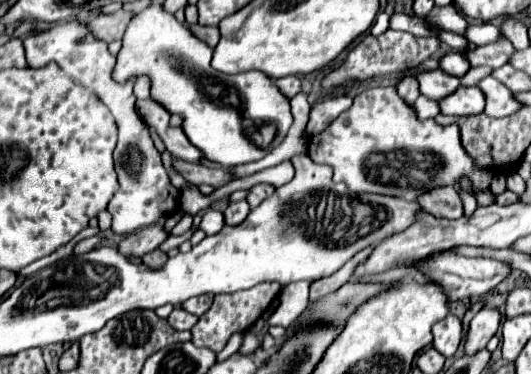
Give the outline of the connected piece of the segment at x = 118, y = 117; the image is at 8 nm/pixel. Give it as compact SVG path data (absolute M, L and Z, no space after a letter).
M65 23L23 37L23 47L29 67L41 69L51 61L57 63L85 89L93 91L107 105L107 109L111 111L117 123L119 141L115 151L115 171L119 173L119 189L115 191L113 199L107 205L107 211L113 215L113 231L119 235L133 233L135 229L153 225L171 211L175 211L179 205L179 193L177 189L173 189L169 181L169 175L161 163L161 155L149 137L145 121L141 121L141 117L137 115L133 81L127 81L125 85L117 85L111 79L115 55L107 51L107 43L93 41L89 33L85 33L83 23Z

